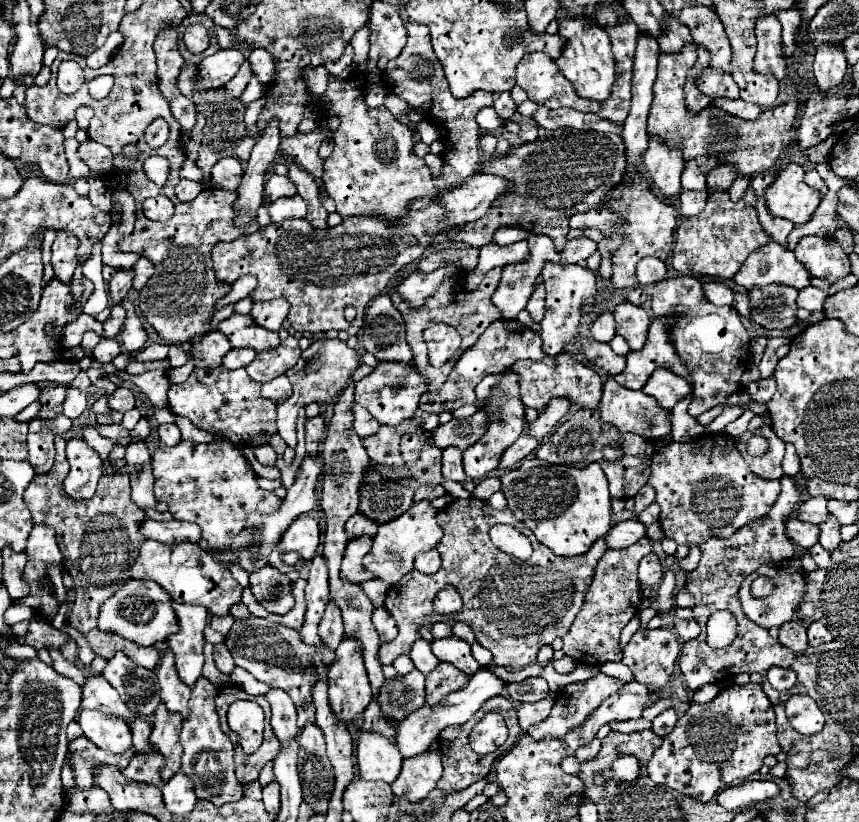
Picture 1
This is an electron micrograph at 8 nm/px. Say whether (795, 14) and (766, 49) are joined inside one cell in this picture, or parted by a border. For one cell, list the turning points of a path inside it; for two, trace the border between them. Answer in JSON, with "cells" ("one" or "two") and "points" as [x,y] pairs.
{"cells":"two","points":[[775,13],[777,19],[779,19],[782,25],[783,45]]}

